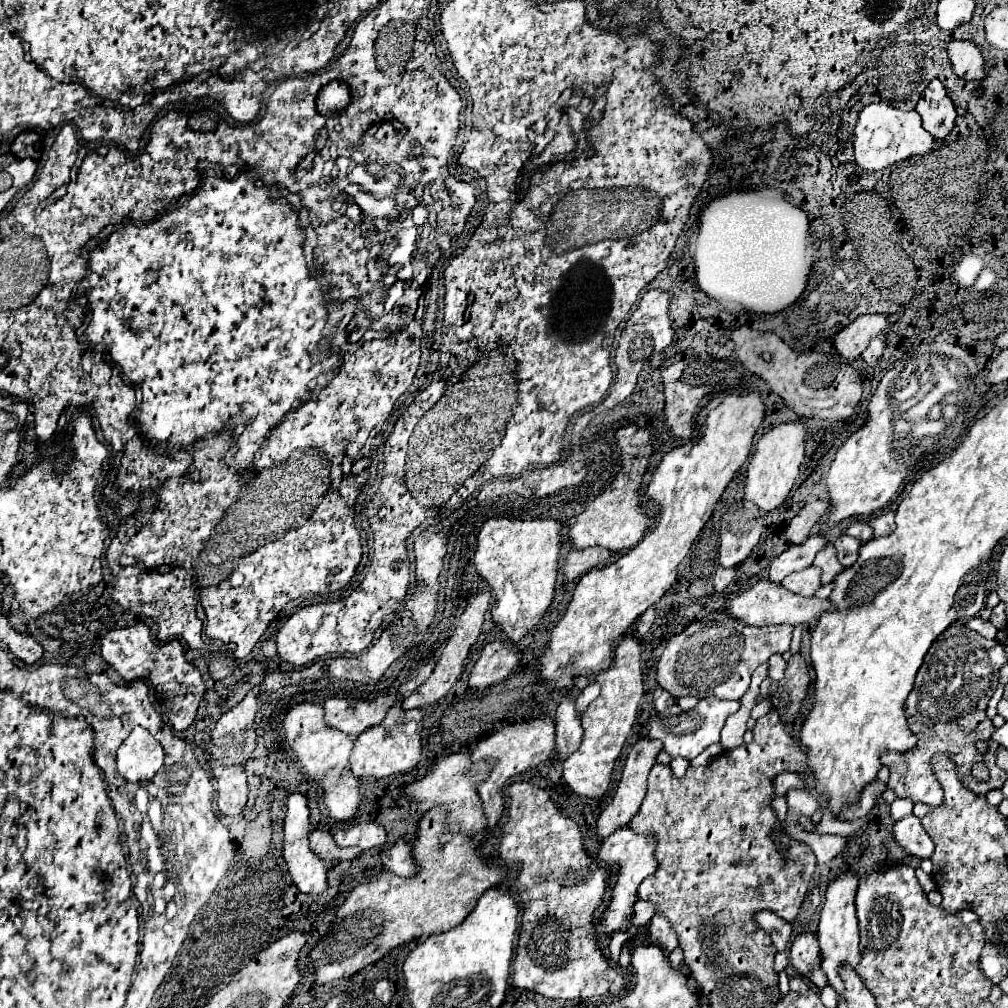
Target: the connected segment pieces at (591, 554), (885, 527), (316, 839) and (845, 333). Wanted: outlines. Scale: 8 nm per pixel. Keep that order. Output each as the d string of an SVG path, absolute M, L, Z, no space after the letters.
M587 547L587 549L573 549L569 551L565 563L563 563L563 577L565 581L573 581L577 577L583 577L595 567L603 567L611 561L611 553L603 547Z
M885 513L885 515L881 515L881 517L871 519L869 525L873 527L875 537L883 537L883 535L893 533L893 529L895 529L895 521L893 521L893 519L895 519L895 513Z
M313 831L309 835L309 847L323 861L337 861L343 857L343 849L335 845L331 833L327 831Z
M861 315L835 335L835 349L845 359L855 359L863 353L873 335L885 333L889 327L891 323L883 315Z

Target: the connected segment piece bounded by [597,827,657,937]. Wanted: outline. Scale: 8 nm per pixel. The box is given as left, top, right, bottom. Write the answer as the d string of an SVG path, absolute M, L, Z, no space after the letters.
M629 827L617 829L613 835L609 835L601 843L601 847L597 851L597 859L609 859L609 865L615 867L617 873L615 873L615 883L611 885L611 901L597 921L599 935L611 937L611 935L619 933L623 925L627 925L627 927L633 925L633 919L635 919L633 905L637 903L637 887L641 885L641 881L645 877L649 877L657 869L657 861L653 857L653 851L655 851L653 843L655 843L655 839L651 835L637 835Z

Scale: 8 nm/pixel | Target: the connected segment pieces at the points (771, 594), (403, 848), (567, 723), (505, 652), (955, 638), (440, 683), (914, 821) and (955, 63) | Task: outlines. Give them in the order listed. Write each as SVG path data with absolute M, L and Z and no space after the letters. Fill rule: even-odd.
M759 579L753 587L741 591L731 605L725 607L725 613L733 615L735 619L753 625L753 627L763 627L763 625L777 625L777 623L789 623L789 625L797 625L797 623L805 623L811 619L817 619L821 613L829 611L831 603L817 599L817 597L803 597L797 593L787 591L783 585L779 583L771 583L771 581L763 581Z
M399 839L391 849L381 851L381 861L383 861L383 869L393 871L399 877L409 877L417 871L411 859L411 847L407 845L405 839Z
M565 693L563 701L557 705L557 735L555 735L555 743L557 743L557 751L567 757L571 755L581 741L583 729L581 729L581 721L579 715L575 711L575 693Z
M501 641L487 643L481 651L481 657L471 669L469 687L483 691L495 683L505 681L513 667L517 665L517 661L519 661L517 651L511 645Z
M955 621L933 641L907 697L907 723L919 741L907 753L888 751L881 756L882 764L891 771L887 789L891 789L897 797L911 799L913 803L927 803L931 807L941 805L943 791L929 765L937 751L951 753L955 757L957 777L965 789L985 795L991 789L1003 787L1007 775L995 765L997 745L991 745L991 749L981 755L977 741L989 741L995 731L991 719L985 715L985 709L995 687L999 685L999 669L1005 663L1007 653L1003 645L979 637L979 633L967 629L963 621ZM975 761L983 761L989 767L991 777L987 783L979 783L971 777L971 765Z
M487 591L487 593L481 593L481 595L475 595L475 597L469 601L465 613L461 613L459 617L459 622L452 636L447 640L442 651L439 649L439 656L438 660L436 660L433 673L429 675L429 679L427 679L425 683L421 683L421 685L413 691L413 695L409 695L409 697L401 703L403 709L417 709L417 707L431 705L431 703L439 701L439 699L453 687L453 683L457 681L457 677L463 673L464 663L470 649L473 647L473 643L477 641L477 637L479 637L479 633L481 633L483 615L485 615L485 611L489 609L489 605L491 605L491 593L489 593L489 591Z
M907 815L901 821L897 821L893 831L895 831L897 843L907 853L911 853L911 855L915 855L919 859L931 859L935 845L929 839L929 835L925 833L921 821L915 815Z
M949 41L947 55L953 67L953 73L961 79L973 81L985 77L981 51L971 41Z

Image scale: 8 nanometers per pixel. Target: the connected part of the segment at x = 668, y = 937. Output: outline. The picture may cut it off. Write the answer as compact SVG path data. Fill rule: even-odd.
M653 915L651 923L649 923L649 933L651 933L651 939L665 949L665 953L671 953L675 947L677 947L677 941L675 941L675 933L671 933L671 925L667 925L667 919L665 917L659 917L659 915Z

